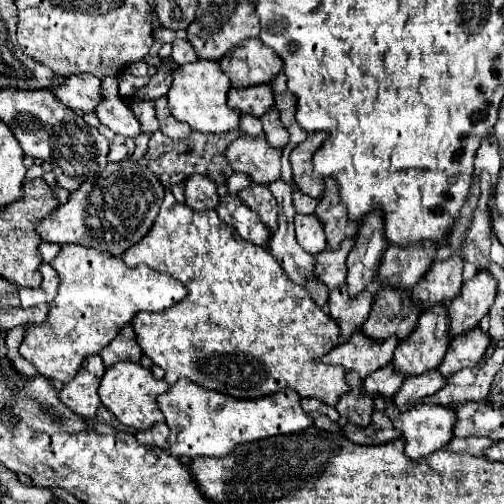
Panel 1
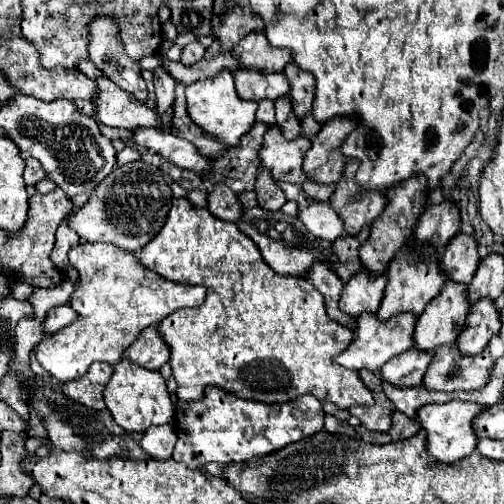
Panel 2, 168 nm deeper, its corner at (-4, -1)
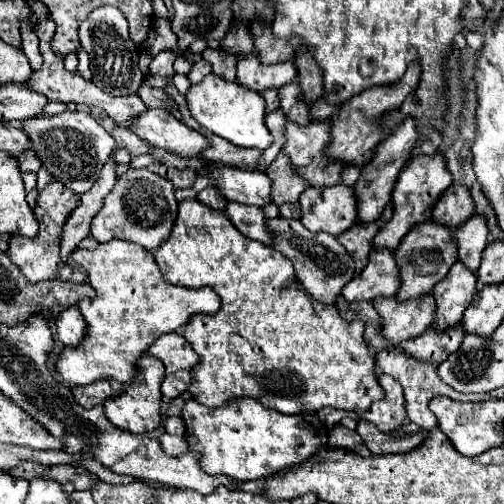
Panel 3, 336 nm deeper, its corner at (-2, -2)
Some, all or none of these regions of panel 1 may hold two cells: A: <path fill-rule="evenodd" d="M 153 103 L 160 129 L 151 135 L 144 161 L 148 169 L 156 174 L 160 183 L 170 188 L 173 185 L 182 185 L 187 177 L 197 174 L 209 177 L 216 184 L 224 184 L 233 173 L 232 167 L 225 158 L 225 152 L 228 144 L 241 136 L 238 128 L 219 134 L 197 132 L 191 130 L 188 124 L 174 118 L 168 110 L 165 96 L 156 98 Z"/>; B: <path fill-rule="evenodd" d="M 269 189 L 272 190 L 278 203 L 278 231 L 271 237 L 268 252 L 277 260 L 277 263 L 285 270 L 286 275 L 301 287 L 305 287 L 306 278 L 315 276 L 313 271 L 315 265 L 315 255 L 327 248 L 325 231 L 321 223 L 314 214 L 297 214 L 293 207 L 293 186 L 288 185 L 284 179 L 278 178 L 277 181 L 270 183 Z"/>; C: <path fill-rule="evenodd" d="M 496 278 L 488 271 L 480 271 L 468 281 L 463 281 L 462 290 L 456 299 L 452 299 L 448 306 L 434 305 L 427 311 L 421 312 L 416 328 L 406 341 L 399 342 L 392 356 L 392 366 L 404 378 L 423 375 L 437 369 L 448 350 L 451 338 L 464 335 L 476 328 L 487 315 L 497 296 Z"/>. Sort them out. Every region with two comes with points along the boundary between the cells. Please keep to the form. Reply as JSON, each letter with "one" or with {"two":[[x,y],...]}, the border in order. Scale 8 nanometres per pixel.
{"A":{"two":[[160,129],[162,133],[173,139],[183,138],[189,133],[190,129]]},"B":{"two":[[297,214],[293,221],[295,241],[301,248],[314,256]]},"C":{"two":[[447,306],[448,332],[451,337]]}}

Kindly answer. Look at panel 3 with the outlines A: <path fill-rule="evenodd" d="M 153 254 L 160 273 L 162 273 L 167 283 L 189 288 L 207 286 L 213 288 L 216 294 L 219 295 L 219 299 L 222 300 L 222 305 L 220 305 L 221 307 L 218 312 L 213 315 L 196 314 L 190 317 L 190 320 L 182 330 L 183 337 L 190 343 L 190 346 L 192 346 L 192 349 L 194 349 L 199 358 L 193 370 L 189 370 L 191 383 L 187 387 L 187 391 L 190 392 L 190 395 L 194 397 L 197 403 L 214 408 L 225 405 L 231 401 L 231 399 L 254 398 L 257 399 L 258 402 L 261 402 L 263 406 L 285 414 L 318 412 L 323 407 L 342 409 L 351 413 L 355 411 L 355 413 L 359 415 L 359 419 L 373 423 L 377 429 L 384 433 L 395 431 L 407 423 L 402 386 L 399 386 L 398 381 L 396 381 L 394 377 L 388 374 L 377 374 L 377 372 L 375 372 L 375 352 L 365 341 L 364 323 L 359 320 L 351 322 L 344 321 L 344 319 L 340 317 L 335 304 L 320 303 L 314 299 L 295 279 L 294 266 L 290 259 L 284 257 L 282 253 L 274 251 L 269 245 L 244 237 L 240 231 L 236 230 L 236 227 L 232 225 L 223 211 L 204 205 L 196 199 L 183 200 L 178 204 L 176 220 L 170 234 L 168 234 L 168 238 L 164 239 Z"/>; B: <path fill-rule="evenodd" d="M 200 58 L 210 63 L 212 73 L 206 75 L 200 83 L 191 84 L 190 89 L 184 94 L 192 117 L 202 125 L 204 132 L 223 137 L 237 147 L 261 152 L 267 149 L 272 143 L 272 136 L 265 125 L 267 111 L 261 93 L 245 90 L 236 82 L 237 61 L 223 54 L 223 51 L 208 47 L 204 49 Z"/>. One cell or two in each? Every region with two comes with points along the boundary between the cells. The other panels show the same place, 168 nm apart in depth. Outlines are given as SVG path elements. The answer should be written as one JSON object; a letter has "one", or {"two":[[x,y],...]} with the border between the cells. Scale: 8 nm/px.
{"A":{"two":[[377,374],[377,383],[384,396],[366,410],[354,410]]},"B":{"two":[[212,74],[221,76],[224,79],[235,80]]}}

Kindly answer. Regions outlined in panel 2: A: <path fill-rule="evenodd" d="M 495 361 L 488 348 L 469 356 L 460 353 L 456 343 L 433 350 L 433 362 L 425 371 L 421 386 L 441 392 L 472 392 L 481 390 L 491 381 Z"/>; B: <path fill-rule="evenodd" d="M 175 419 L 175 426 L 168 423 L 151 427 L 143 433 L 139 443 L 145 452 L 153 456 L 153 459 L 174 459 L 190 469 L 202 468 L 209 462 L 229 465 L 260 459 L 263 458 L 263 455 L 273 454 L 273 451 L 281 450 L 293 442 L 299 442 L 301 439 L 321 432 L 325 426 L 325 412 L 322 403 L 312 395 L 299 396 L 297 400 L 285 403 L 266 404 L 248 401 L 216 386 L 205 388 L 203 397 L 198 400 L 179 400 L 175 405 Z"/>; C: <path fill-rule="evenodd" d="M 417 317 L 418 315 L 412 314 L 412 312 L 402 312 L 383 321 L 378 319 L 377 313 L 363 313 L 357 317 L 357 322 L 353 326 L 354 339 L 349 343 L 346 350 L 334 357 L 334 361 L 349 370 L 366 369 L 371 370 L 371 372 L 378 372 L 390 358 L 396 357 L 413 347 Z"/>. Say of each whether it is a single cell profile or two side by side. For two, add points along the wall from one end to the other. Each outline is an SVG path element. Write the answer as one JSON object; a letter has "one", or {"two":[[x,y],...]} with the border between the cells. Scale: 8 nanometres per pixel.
{"A":"one","B":{"two":[[174,426],[176,440],[172,450],[172,458]]},"C":"one"}

